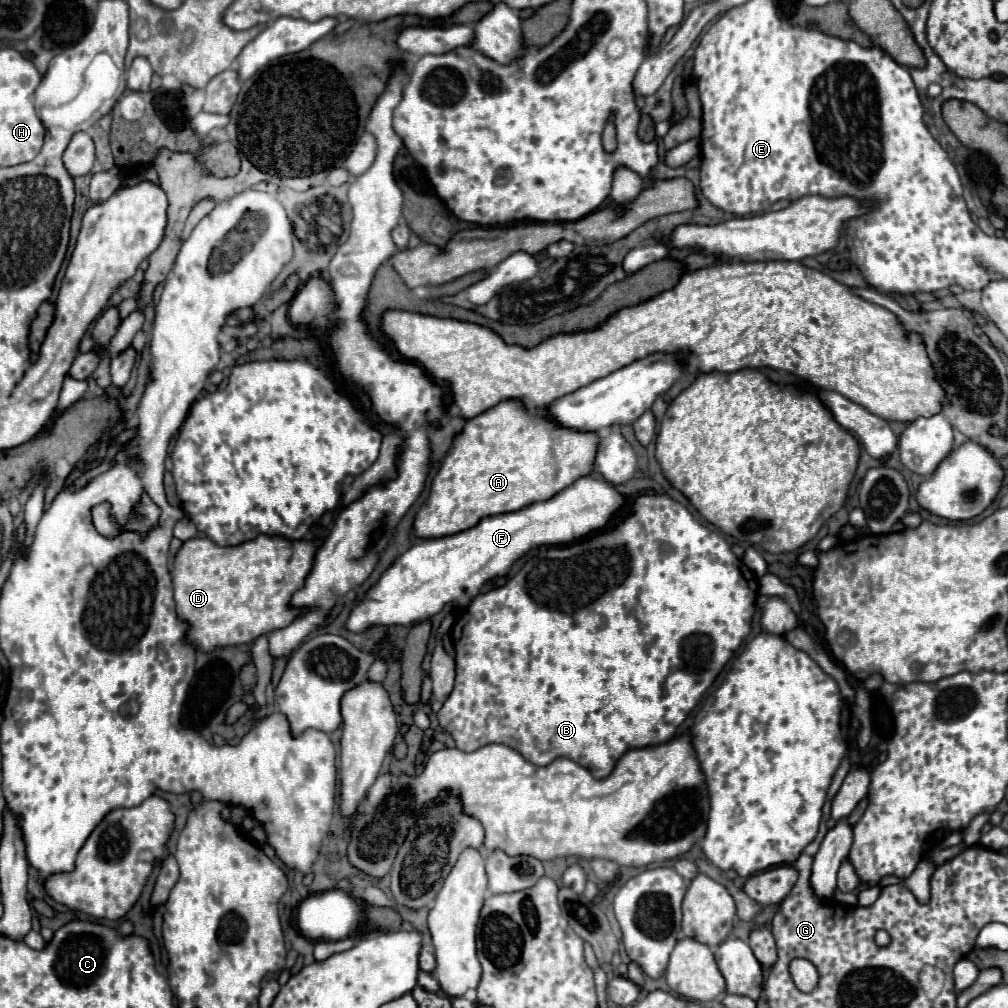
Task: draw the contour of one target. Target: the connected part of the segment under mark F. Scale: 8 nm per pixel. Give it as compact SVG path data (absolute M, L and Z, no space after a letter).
M588 475L546 501L532 503L520 511L484 517L468 531L414 545L396 559L368 591L364 601L354 607L346 627L360 633L370 625L414 625L434 617L450 601L456 601L458 607L466 607L478 595L480 585L506 575L510 567L534 547L566 545L600 531L624 503L626 497L612 483Z

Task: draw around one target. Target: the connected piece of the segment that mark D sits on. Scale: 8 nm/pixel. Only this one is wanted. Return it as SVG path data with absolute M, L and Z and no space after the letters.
M258 535L256 539L250 539L248 543L240 543L236 547L220 547L208 537L196 537L182 543L180 553L176 555L172 565L172 583L178 615L192 625L188 639L196 647L212 651L216 647L252 643L260 635L268 635L290 625L302 613L300 609L290 605L290 599L300 587L304 587L320 545L320 539L290 541L282 535Z

